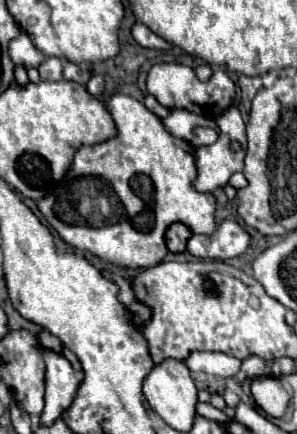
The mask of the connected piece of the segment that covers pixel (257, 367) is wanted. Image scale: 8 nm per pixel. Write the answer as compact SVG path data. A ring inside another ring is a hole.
M252 355L252 357L248 357L248 359L244 359L242 361L242 367L240 367L240 373L236 375L236 379L238 381L242 381L242 379L246 379L246 377L264 377L264 375L268 375L270 371L268 371L268 365L266 365L266 361L262 359L262 357L258 357L258 355Z

